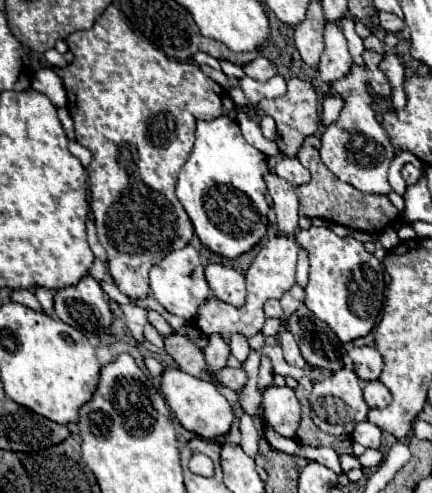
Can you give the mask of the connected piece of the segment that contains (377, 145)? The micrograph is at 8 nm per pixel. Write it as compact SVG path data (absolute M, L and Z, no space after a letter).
M365 51L363 53L363 65L355 65L351 67L351 71L343 77L343 79L337 79L335 83L329 83L329 91L327 93L341 93L343 95L343 109L339 113L339 119L335 123L331 123L323 137L321 137L321 161L325 163L325 167L339 179L343 179L345 183L353 185L355 189L363 191L363 193L377 193L377 195L389 195L391 193L391 185L387 183L387 171L389 171L389 165L393 161L393 147L391 147L391 141L385 133L385 129L381 127L381 123L377 121L377 115L373 111L373 99L371 95L367 93L367 85L373 87L375 93L381 93L381 97L387 97L391 95L391 85L389 85L389 79L383 75L383 71L379 69L379 63L383 61L383 55L377 53L377 51Z

